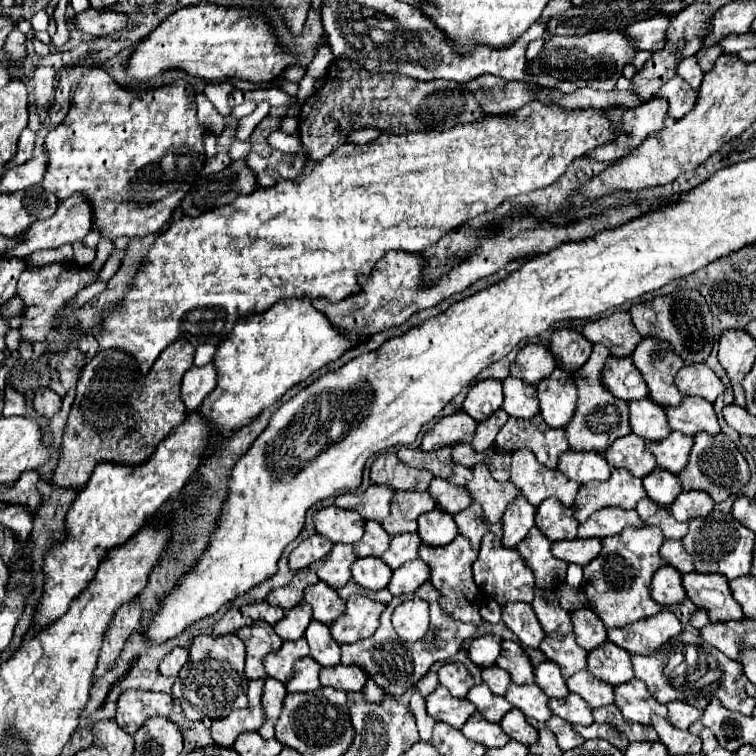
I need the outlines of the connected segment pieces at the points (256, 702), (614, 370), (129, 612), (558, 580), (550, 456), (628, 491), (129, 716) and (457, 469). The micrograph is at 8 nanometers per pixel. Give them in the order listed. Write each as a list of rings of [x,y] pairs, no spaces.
[[[250,680],[248,706],[234,710],[226,718],[214,720],[212,738],[218,746],[230,748],[242,732],[256,732],[264,724],[264,710],[262,710],[262,702],[260,702],[262,688],[264,688],[264,680]]]
[[[608,356],[602,370],[602,382],[608,390],[612,390],[616,398],[622,398],[626,402],[648,396],[644,378],[640,378],[640,372],[636,370],[636,366],[632,366],[632,360],[628,356],[626,358]]]
[[[128,602],[124,604],[112,618],[110,628],[106,632],[102,650],[100,650],[100,658],[98,658],[98,666],[94,670],[94,678],[102,678],[108,670],[112,670],[116,666],[116,658],[120,656],[126,640],[130,638],[130,634],[140,626],[140,616],[142,610],[138,606],[138,602]]]
[[[534,526],[526,534],[526,538],[516,546],[516,550],[522,554],[522,558],[532,568],[536,586],[554,590],[560,584],[564,584],[568,564],[564,560],[554,558],[550,552],[550,546],[552,542],[544,534],[540,534],[540,530]]]
[[[540,414],[528,420],[508,418],[508,422],[498,432],[496,446],[508,452],[514,452],[518,448],[530,448],[546,468],[556,468],[560,454],[570,448],[564,430],[550,428],[540,418]]]
[[[612,470],[608,480],[596,480],[580,486],[576,494],[576,518],[584,522],[592,516],[592,512],[606,508],[606,506],[618,506],[632,510],[638,500],[646,496],[646,490],[642,488],[642,480],[628,474],[628,470]]]
[[[126,690],[118,698],[116,722],[124,732],[134,734],[150,716],[170,716],[172,704],[170,694]]]
[[[444,446],[436,452],[424,452],[420,448],[412,450],[412,448],[400,448],[398,458],[414,468],[422,468],[432,472],[434,476],[440,476],[452,484],[458,486],[466,486],[472,480],[472,470],[464,468],[464,466],[456,466],[456,462],[452,462],[450,458],[450,448]]]

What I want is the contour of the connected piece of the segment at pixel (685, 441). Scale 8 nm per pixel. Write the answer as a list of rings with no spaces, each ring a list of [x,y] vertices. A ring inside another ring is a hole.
[[[670,432],[668,438],[658,442],[646,442],[648,450],[654,454],[660,468],[678,474],[688,464],[688,454],[692,448],[692,436]]]

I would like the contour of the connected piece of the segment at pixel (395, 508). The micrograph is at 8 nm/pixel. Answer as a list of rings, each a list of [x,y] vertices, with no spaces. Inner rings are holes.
[[[394,492],[390,514],[382,520],[382,526],[390,536],[416,532],[418,516],[432,508],[436,508],[436,502],[428,492]]]

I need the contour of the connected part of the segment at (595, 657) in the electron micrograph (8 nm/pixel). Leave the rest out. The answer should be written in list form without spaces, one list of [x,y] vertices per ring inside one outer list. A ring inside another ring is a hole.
[[[604,642],[588,654],[588,672],[612,686],[618,686],[634,678],[630,658],[632,654],[628,650],[622,650],[612,642]]]

